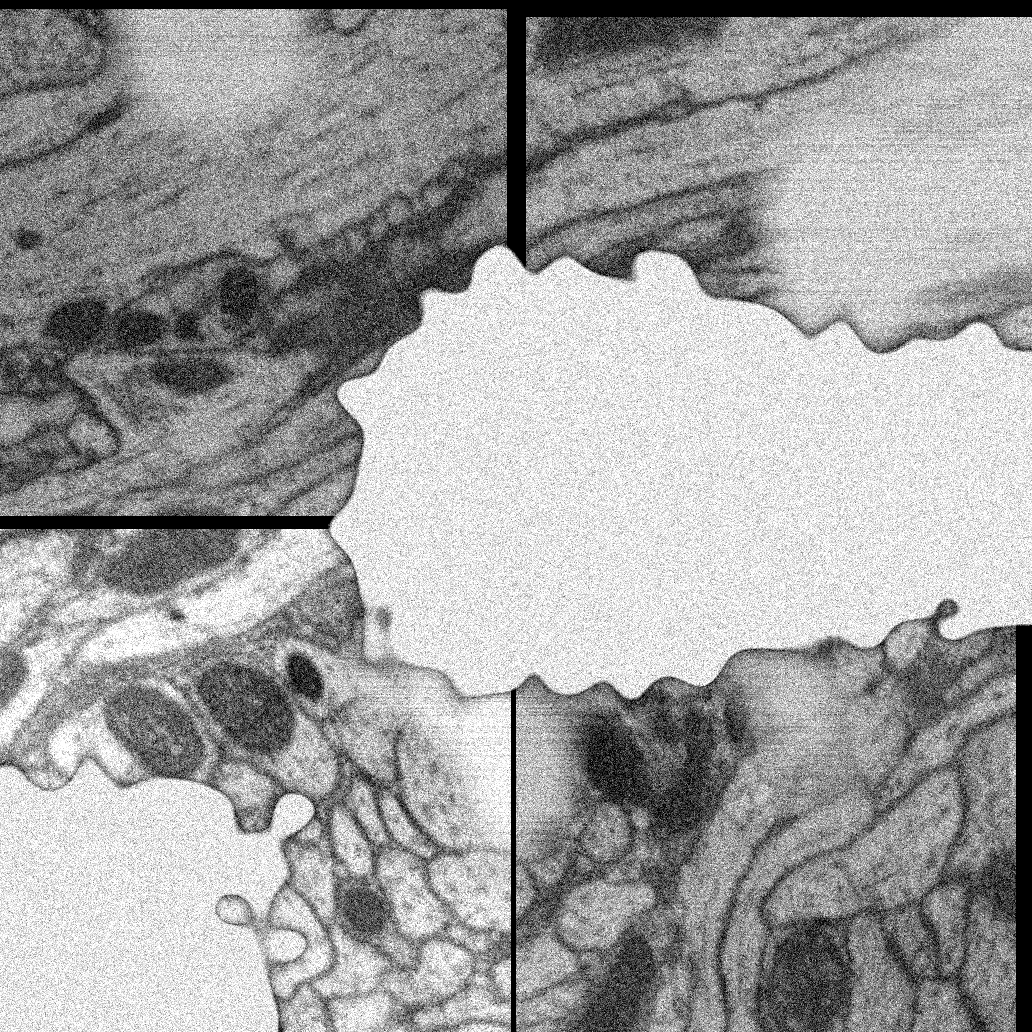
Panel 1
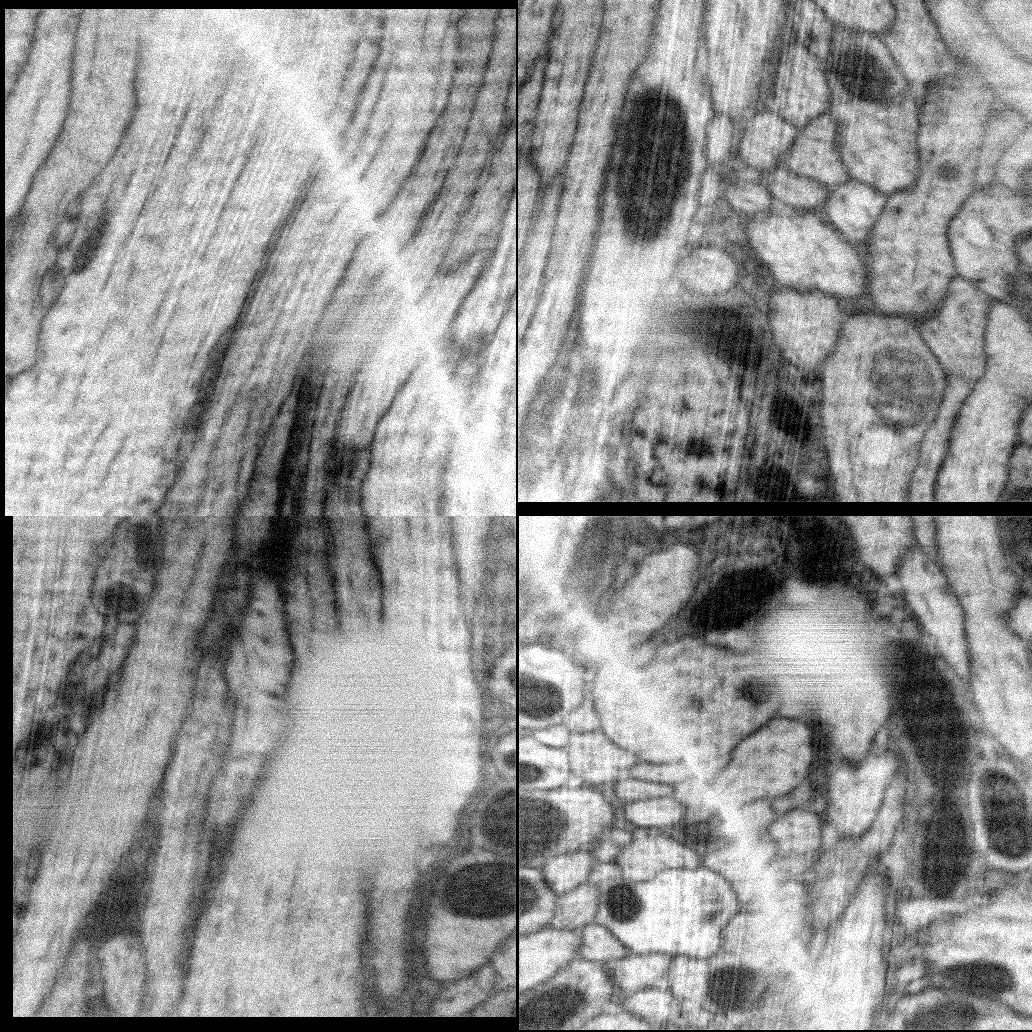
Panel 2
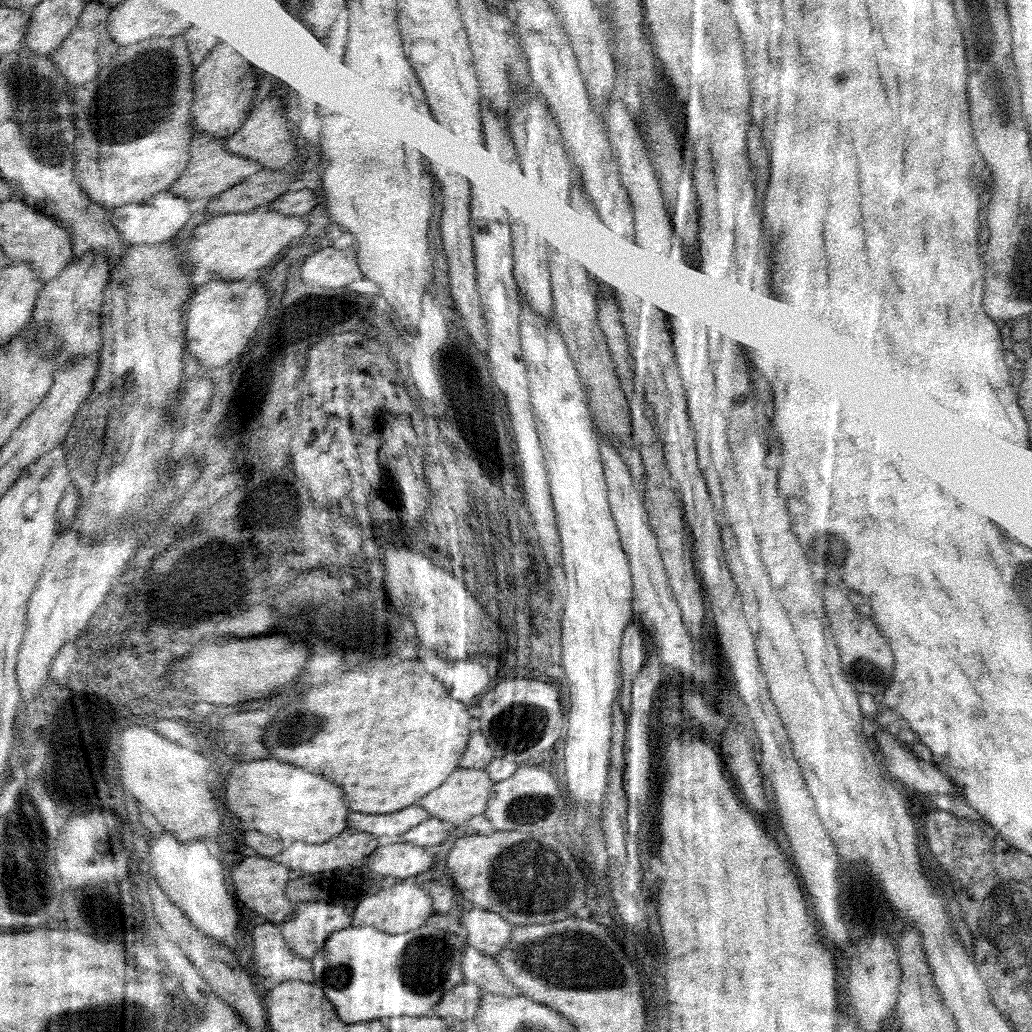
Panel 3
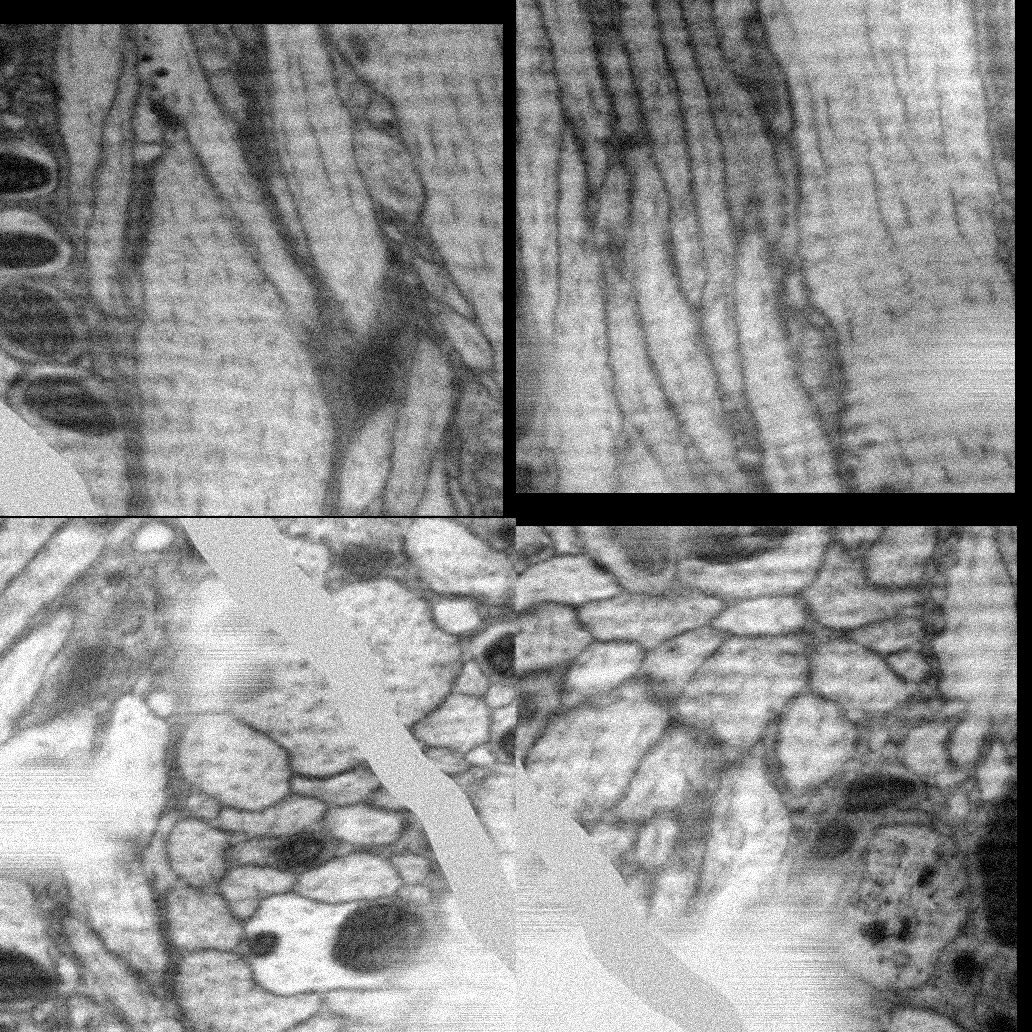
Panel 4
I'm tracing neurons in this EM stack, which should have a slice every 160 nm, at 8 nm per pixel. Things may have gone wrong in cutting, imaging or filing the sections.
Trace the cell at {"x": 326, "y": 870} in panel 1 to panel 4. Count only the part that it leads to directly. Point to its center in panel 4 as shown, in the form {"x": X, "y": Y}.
{"x": 356, "y": 877}

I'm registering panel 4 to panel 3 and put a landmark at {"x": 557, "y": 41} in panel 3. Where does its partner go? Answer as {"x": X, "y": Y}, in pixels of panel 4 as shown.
{"x": 613, "y": 22}

